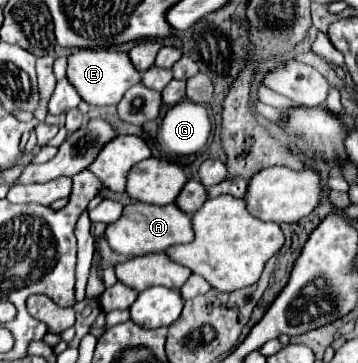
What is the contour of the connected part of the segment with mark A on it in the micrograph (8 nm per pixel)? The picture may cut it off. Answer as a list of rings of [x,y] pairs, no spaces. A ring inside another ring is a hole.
[[[128,204],[124,206],[122,216],[106,226],[104,238],[108,240],[110,248],[118,254],[126,256],[142,256],[142,254],[152,254],[152,252],[164,252],[166,248],[174,244],[186,244],[194,240],[192,232],[192,222],[190,216],[178,210],[174,204],[166,206],[152,206],[152,204]]]

